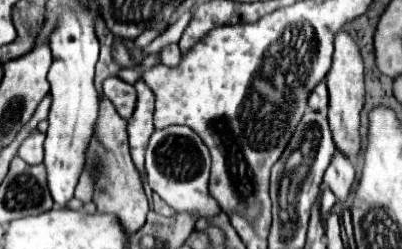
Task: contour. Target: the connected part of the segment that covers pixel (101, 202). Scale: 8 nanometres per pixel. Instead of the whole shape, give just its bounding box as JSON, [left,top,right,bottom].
[89,99,149,233]

